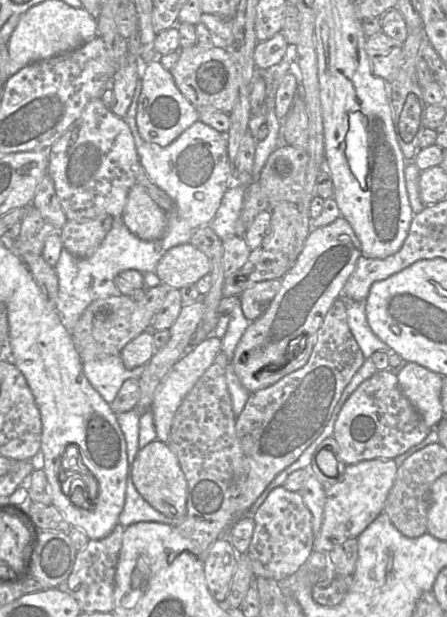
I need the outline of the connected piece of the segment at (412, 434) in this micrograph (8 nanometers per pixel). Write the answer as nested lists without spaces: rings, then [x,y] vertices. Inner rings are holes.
[[[390,369],[377,371],[364,381],[344,404],[334,426],[333,437],[346,465],[372,459],[395,459],[421,443],[431,429],[400,389]]]

